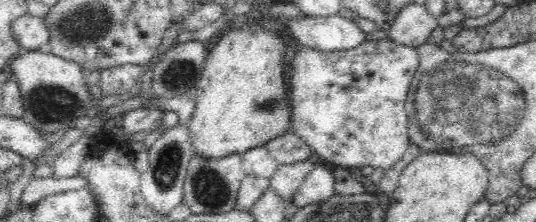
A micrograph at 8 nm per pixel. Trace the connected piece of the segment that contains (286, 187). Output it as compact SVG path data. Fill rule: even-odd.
M308 158L290 166L280 166L269 180L269 187L278 193L286 203L290 202L302 181L306 179L310 171L314 170L316 162L315 158Z

